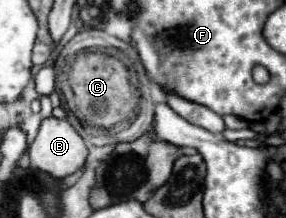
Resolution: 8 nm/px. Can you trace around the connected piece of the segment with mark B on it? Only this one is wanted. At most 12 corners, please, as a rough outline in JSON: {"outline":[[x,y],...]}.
{"outline":[[44,119],[32,145],[36,169],[62,179],[88,149],[66,119]]}

